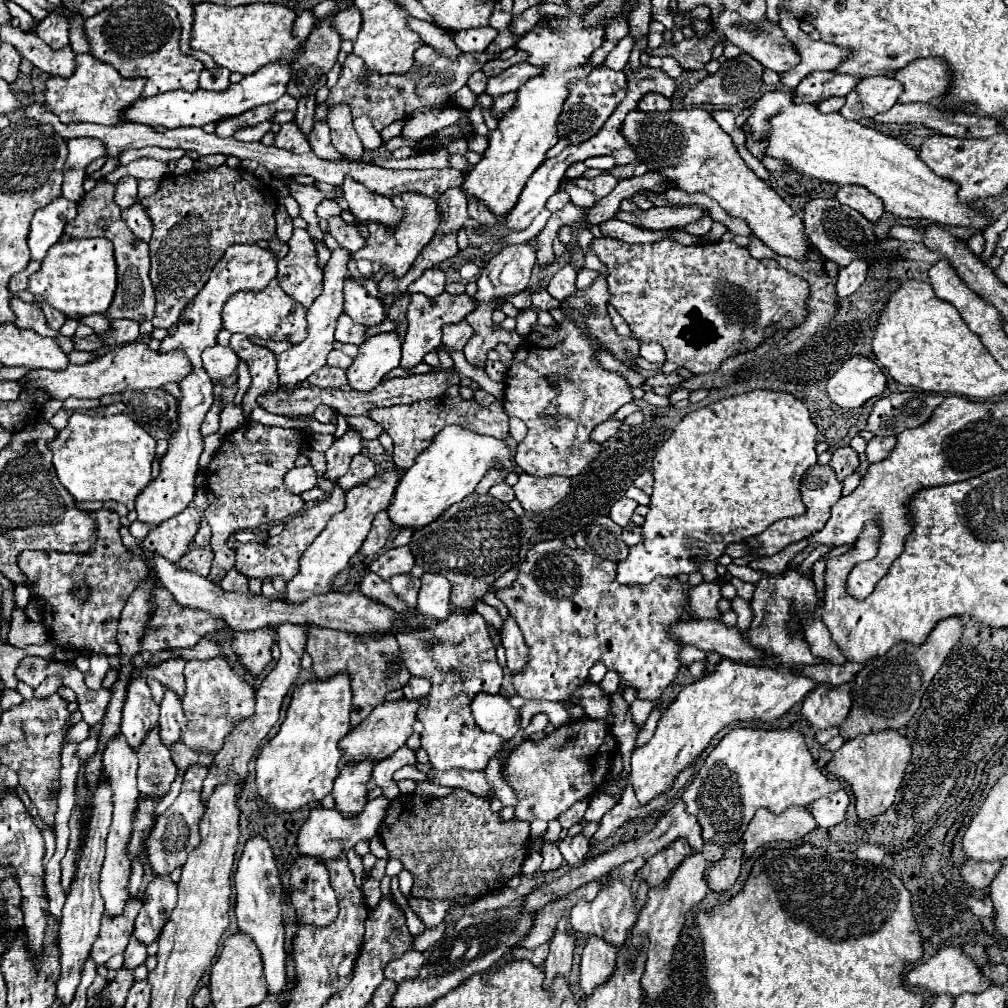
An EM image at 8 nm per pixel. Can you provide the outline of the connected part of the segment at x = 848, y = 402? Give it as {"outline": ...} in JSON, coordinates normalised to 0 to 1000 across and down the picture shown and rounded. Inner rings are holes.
{"outline":[[[846,353],[832,363],[820,379],[822,395],[836,407],[850,407],[878,387],[876,367],[858,353]]]}

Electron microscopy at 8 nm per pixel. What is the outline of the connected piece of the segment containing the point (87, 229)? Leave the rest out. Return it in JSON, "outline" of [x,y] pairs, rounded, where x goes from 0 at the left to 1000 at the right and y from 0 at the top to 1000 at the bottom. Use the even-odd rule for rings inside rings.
{"outline":[[[98,177],[94,187],[82,194],[78,200],[76,216],[72,216],[64,224],[64,232],[70,236],[92,236],[92,234],[104,234],[114,244],[114,260],[116,260],[116,290],[110,306],[104,310],[106,315],[128,315],[128,317],[150,317],[154,308],[154,288],[148,278],[148,242],[138,238],[124,218],[120,216],[120,206],[112,198],[114,183],[106,181],[104,177]]]}

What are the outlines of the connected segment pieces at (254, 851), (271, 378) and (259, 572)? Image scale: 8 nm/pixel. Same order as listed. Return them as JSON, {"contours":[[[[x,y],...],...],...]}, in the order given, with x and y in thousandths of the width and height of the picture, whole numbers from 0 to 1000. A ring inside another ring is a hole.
{"contours":[[[[259,829],[249,831],[243,837],[241,849],[237,853],[235,865],[233,865],[233,909],[237,925],[251,931],[255,937],[259,950],[261,950],[261,964],[265,972],[265,986],[267,988],[279,988],[283,984],[285,972],[283,972],[283,940],[281,940],[281,911],[279,911],[279,873],[275,867],[271,845]]],[[[231,331],[229,333],[229,345],[237,355],[241,355],[247,361],[249,369],[249,385],[243,391],[243,399],[251,399],[257,391],[265,387],[275,387],[277,385],[277,373],[275,373],[275,353],[263,345],[251,341],[247,335]]],[[[332,478],[332,484],[328,488],[328,494],[318,498],[314,504],[307,504],[303,508],[297,508],[293,514],[289,514],[287,518],[283,518],[283,526],[277,532],[269,532],[267,534],[267,542],[261,542],[257,538],[247,538],[247,540],[237,540],[233,546],[233,562],[237,567],[241,567],[247,573],[269,573],[273,569],[281,571],[283,575],[291,573],[297,567],[297,554],[301,552],[301,548],[305,546],[305,542],[313,536],[313,532],[316,532],[316,528],[320,528],[320,524],[324,522],[326,514],[334,508],[338,508],[342,504],[342,486],[338,486]]]]}

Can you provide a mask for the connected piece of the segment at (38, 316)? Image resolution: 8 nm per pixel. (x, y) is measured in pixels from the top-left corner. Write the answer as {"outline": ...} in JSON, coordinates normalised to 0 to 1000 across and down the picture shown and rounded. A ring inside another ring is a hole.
{"outline":[[[11,296],[11,308],[17,312],[15,321],[19,325],[31,325],[31,327],[35,327],[37,331],[41,331],[45,335],[57,335],[59,329],[47,323],[45,313],[41,310],[41,304],[37,304],[37,302],[25,302],[19,296]]]}

